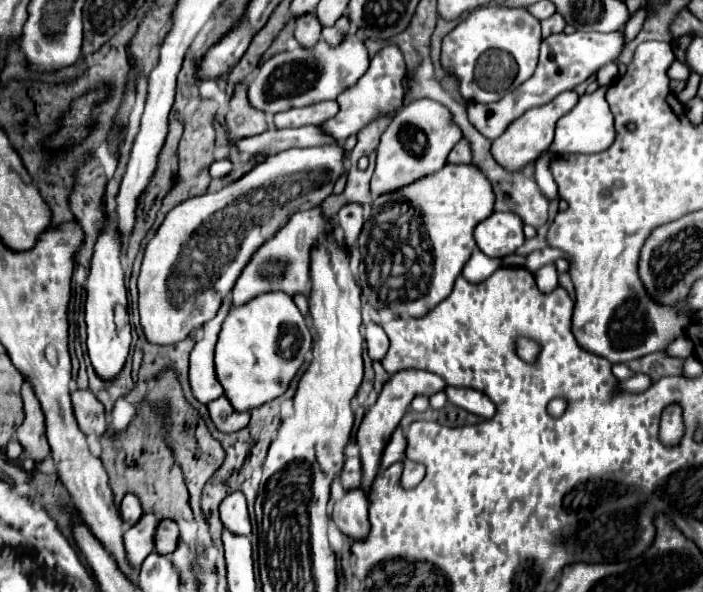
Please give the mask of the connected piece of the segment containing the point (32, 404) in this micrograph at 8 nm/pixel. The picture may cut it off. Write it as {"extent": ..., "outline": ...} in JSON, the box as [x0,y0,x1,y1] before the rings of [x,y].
{"extent":[14,382,50,462],"outline":[[[30,382],[22,384],[22,400],[24,400],[26,420],[22,422],[14,438],[24,446],[24,458],[32,462],[40,462],[46,456],[50,456],[50,446],[46,442],[46,426],[44,426],[46,416],[40,408],[40,402]]]}

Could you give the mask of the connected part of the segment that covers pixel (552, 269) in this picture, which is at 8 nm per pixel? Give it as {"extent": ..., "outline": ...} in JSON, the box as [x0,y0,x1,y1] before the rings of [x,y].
{"extent":[534,264,558,294],"outline":[[[548,264],[548,266],[540,268],[534,274],[534,278],[536,278],[536,284],[538,284],[542,294],[550,294],[558,286],[558,276],[556,276],[556,266],[554,264]]]}

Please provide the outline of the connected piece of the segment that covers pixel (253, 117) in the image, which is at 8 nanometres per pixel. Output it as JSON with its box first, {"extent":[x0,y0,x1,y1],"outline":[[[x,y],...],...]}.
{"extent":[226,84,268,140],"outline":[[[238,84],[230,100],[230,110],[226,114],[226,128],[234,140],[256,136],[268,130],[262,112],[246,104],[246,84]]]}

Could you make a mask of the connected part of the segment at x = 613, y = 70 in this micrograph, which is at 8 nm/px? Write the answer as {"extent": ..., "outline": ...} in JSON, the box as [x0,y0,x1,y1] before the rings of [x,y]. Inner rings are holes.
{"extent":[596,62,618,86],"outline":[[[610,62],[610,64],[602,66],[598,72],[596,72],[596,82],[600,86],[610,86],[614,82],[614,78],[618,76],[618,66],[614,62]],[[598,72],[602,72],[602,80],[598,80]]]}

